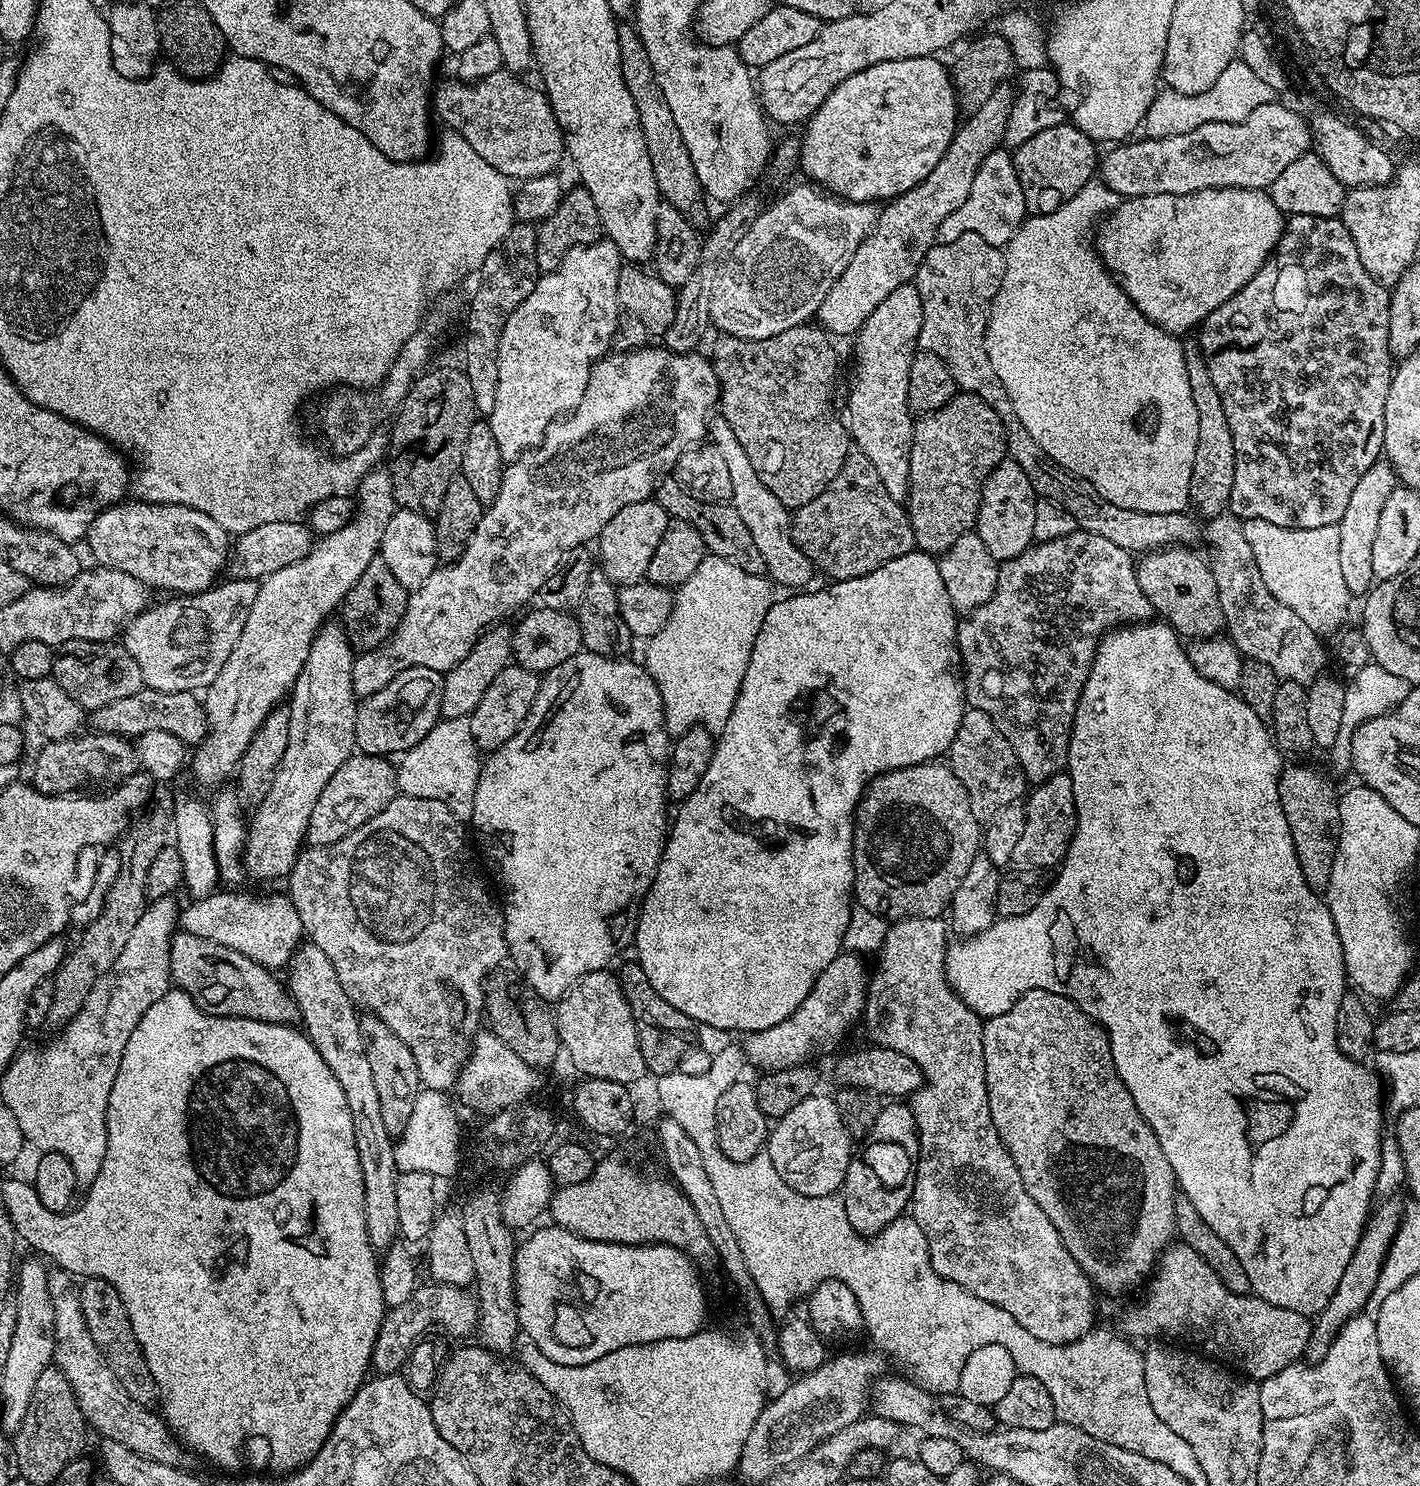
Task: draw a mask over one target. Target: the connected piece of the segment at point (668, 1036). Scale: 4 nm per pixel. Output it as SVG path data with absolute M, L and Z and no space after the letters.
M638 962L631 963L618 968L620 985L632 1016L636 1019L638 1042L648 1071L653 1077L665 1076L667 1072L679 1069L680 1059L690 1048L688 1039L691 1038L692 1031L697 1031L698 1025L686 1014L682 1014L682 1010L674 1010L674 1006L670 1006L670 1002L666 1002L666 998L662 998L654 986L650 986L650 978L646 978L646 970L642 970Z

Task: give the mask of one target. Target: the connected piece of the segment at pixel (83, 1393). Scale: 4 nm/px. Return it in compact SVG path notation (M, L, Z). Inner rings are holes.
M49 1271L48 1289L54 1306L52 1359L55 1367L62 1370L66 1382L71 1386L72 1397L80 1407L85 1425L93 1433L101 1432L104 1440L122 1442L122 1446L126 1446L126 1450L134 1450L134 1454L144 1455L159 1464L179 1465L180 1452L182 1453L179 1439L169 1428L163 1415L134 1402L134 1398L130 1398L130 1394L122 1390L122 1382L114 1378L114 1370L106 1366L102 1354L94 1346L94 1338L90 1338L86 1318L80 1309L80 1294L77 1285L72 1283L74 1277L71 1272Z

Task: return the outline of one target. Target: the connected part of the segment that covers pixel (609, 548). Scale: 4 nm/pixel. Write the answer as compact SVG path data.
M649 498L622 506L622 510L618 510L618 514L606 522L598 537L598 564L613 584L638 584L647 577L650 558L654 558L654 550L658 550L658 542L662 542L662 534L666 534L669 519L666 510L662 510L654 498Z

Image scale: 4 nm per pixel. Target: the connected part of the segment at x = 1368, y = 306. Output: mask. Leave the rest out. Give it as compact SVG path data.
M1302 214L1287 217L1280 247L1269 256L1258 274L1254 274L1254 278L1250 278L1250 282L1246 282L1246 286L1242 286L1242 290L1234 294L1234 298L1218 306L1218 310L1211 312L1203 324L1199 325L1200 353L1204 356L1206 370L1210 370L1214 390L1218 390L1218 398L1222 398L1222 410L1226 410L1226 422L1234 438L1234 486L1228 499L1231 515L1244 522L1265 520L1274 522L1274 526L1287 528L1339 525L1342 514L1346 514L1346 506L1350 506L1350 494L1354 494L1358 478L1362 478L1366 470L1370 470L1370 466L1381 459L1384 450L1386 394L1390 394L1394 371L1394 357L1388 349L1391 301L1389 289L1366 274L1366 266L1362 266L1362 258L1358 258L1354 238L1350 238L1350 230L1346 230L1339 218Z

